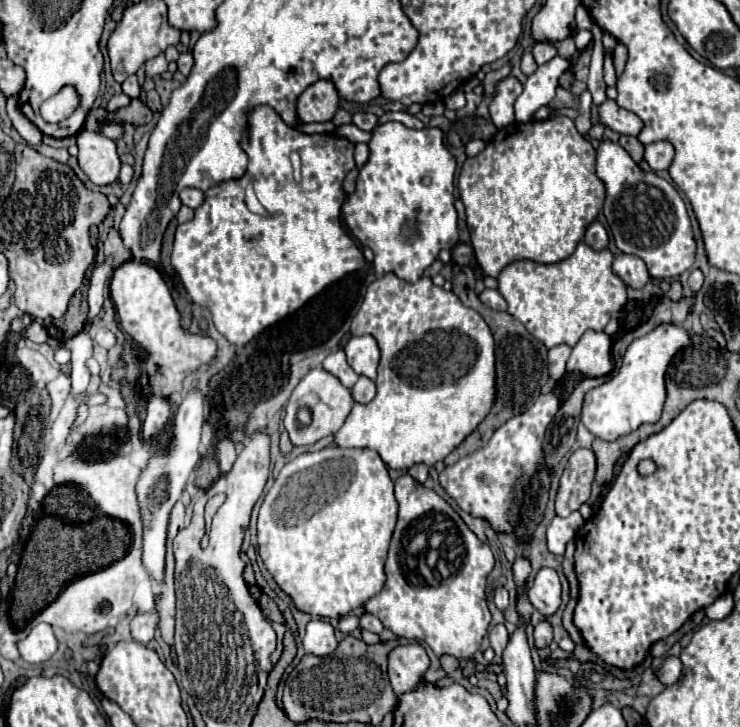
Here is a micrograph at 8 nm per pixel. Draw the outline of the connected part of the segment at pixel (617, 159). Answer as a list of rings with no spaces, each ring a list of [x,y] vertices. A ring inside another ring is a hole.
[[[603,140],[597,150],[597,178],[603,180],[607,190],[603,214],[621,252],[639,256],[657,280],[673,280],[691,268],[697,244],[687,206],[675,186],[655,172],[641,170],[619,144],[609,140]]]

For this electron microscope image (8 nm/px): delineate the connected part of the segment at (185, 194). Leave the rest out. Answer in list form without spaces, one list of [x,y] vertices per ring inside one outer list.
[[[185,188],[181,194],[179,194],[181,202],[185,206],[191,206],[191,208],[197,208],[201,202],[203,202],[203,192],[197,190],[197,188]]]

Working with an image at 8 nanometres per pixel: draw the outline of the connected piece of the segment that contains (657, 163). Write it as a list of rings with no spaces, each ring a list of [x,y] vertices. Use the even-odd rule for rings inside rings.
[[[655,142],[645,146],[645,162],[657,172],[667,170],[673,160],[673,146],[669,142]]]

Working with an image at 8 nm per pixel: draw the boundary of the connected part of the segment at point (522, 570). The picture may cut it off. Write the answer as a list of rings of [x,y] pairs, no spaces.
[[[517,558],[515,564],[513,564],[513,576],[515,576],[515,584],[517,584],[517,590],[519,590],[519,592],[525,592],[525,590],[523,590],[523,584],[525,584],[525,580],[527,580],[529,572],[531,572],[529,562],[527,562],[525,558]]]

